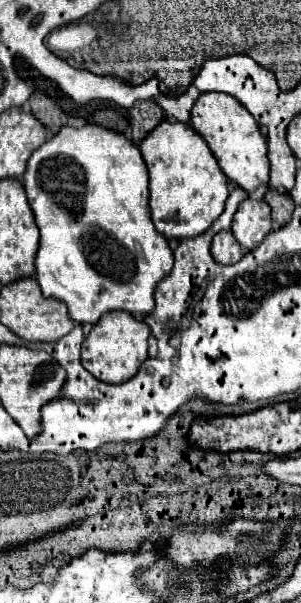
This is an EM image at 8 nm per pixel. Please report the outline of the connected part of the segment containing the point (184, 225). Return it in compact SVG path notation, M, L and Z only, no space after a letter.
M165 120L147 134L139 148L149 168L149 208L157 232L167 240L203 234L225 210L229 194L227 178L205 140L189 124Z

